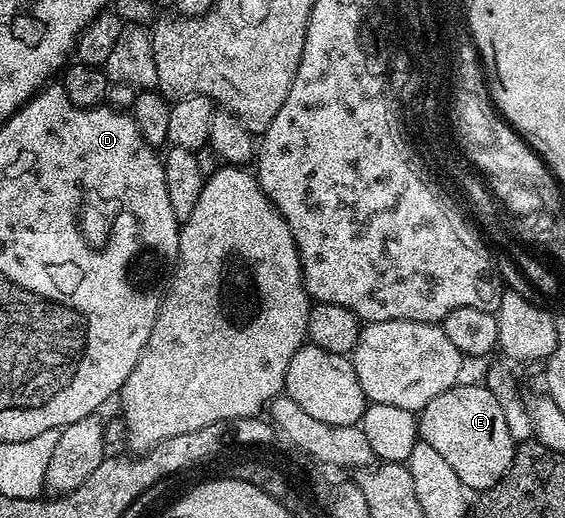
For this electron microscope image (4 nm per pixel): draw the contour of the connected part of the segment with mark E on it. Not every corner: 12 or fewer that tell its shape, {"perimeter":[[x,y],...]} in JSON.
{"perimeter":[[459,383],[417,414],[467,490],[496,487],[516,442],[500,398]]}

